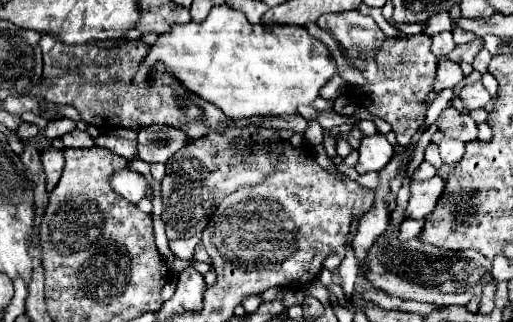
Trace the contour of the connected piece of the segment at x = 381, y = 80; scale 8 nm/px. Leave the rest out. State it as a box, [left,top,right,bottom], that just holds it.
[349,34,437,146]

